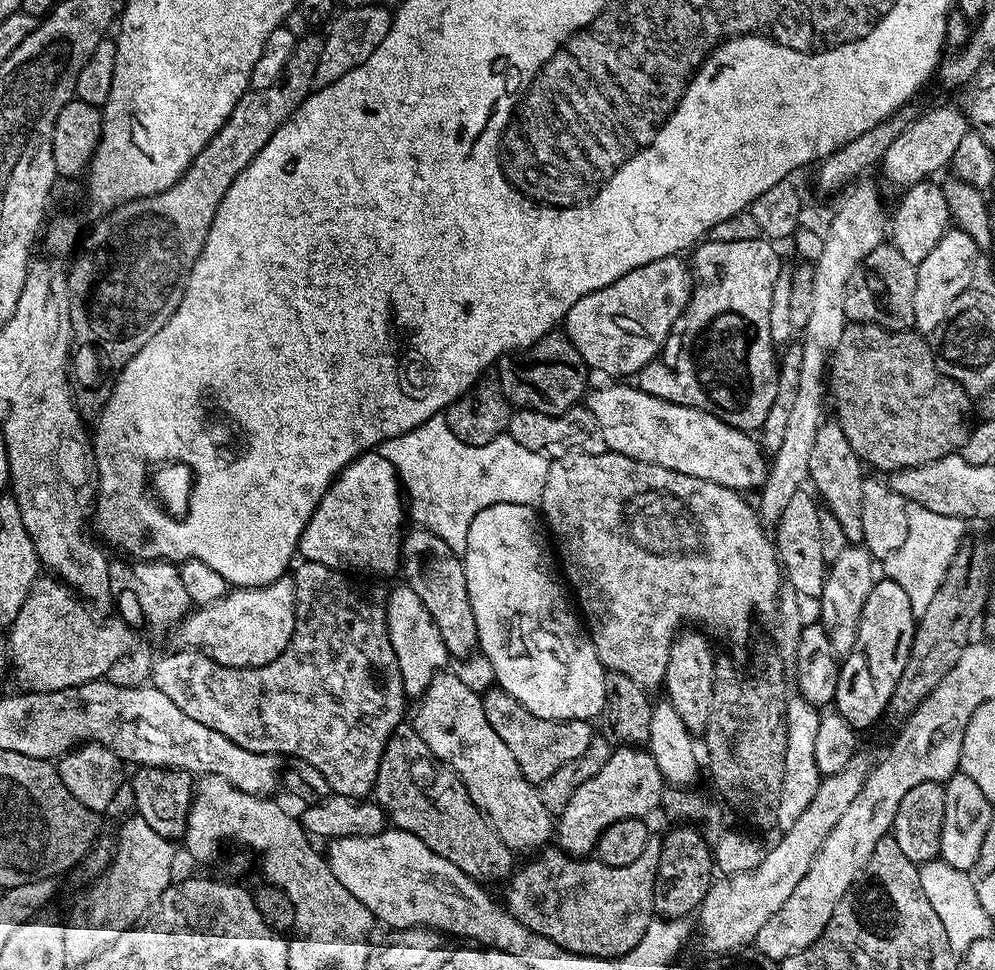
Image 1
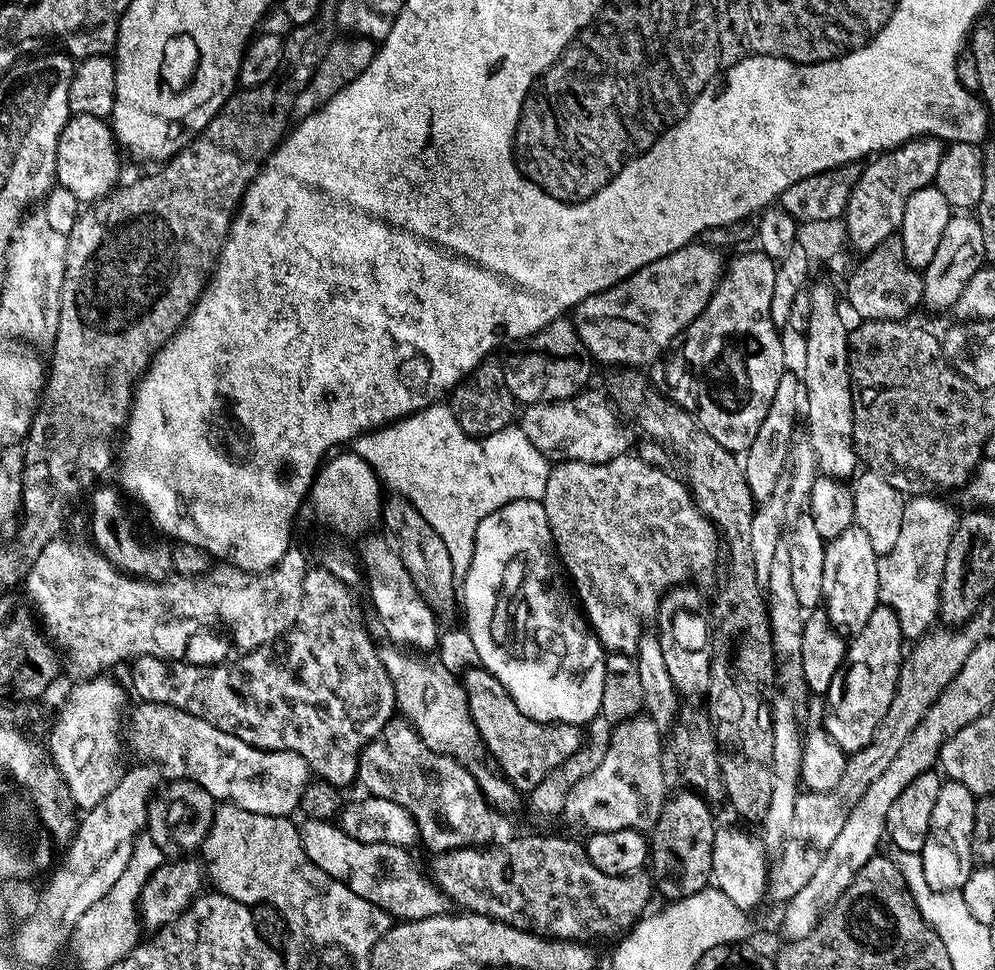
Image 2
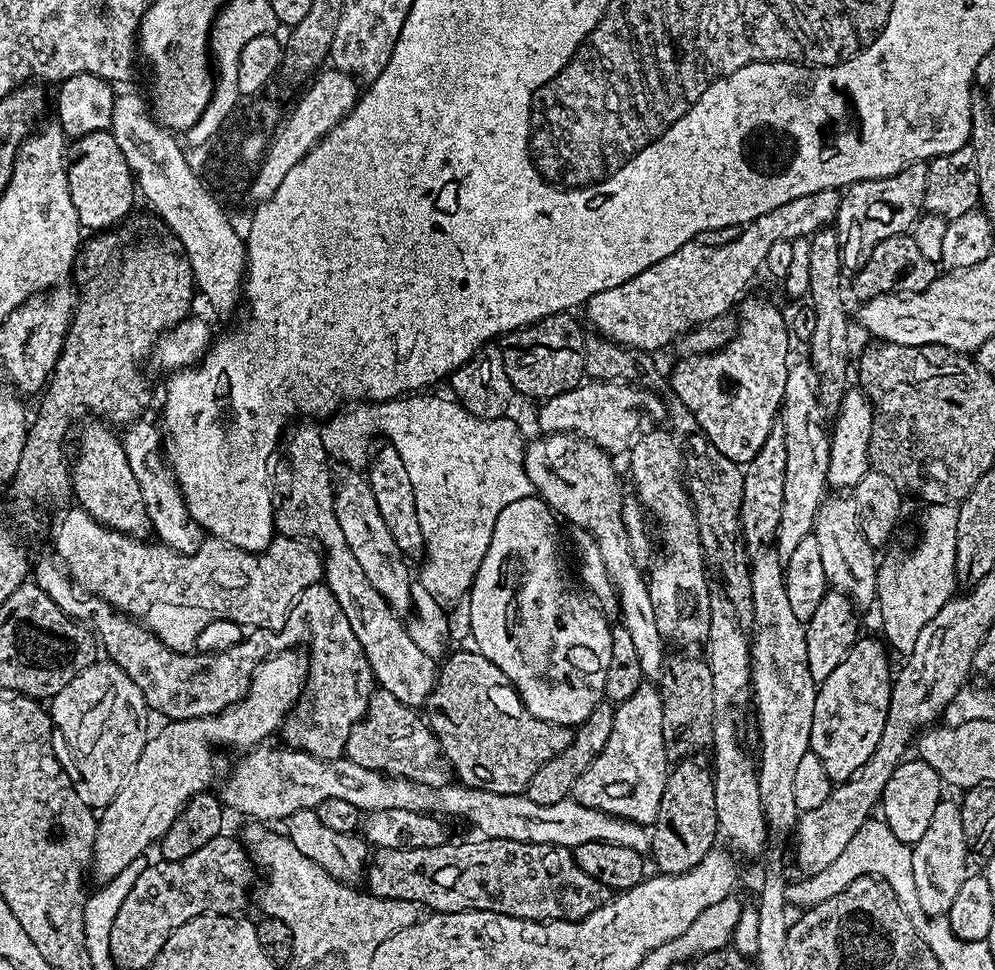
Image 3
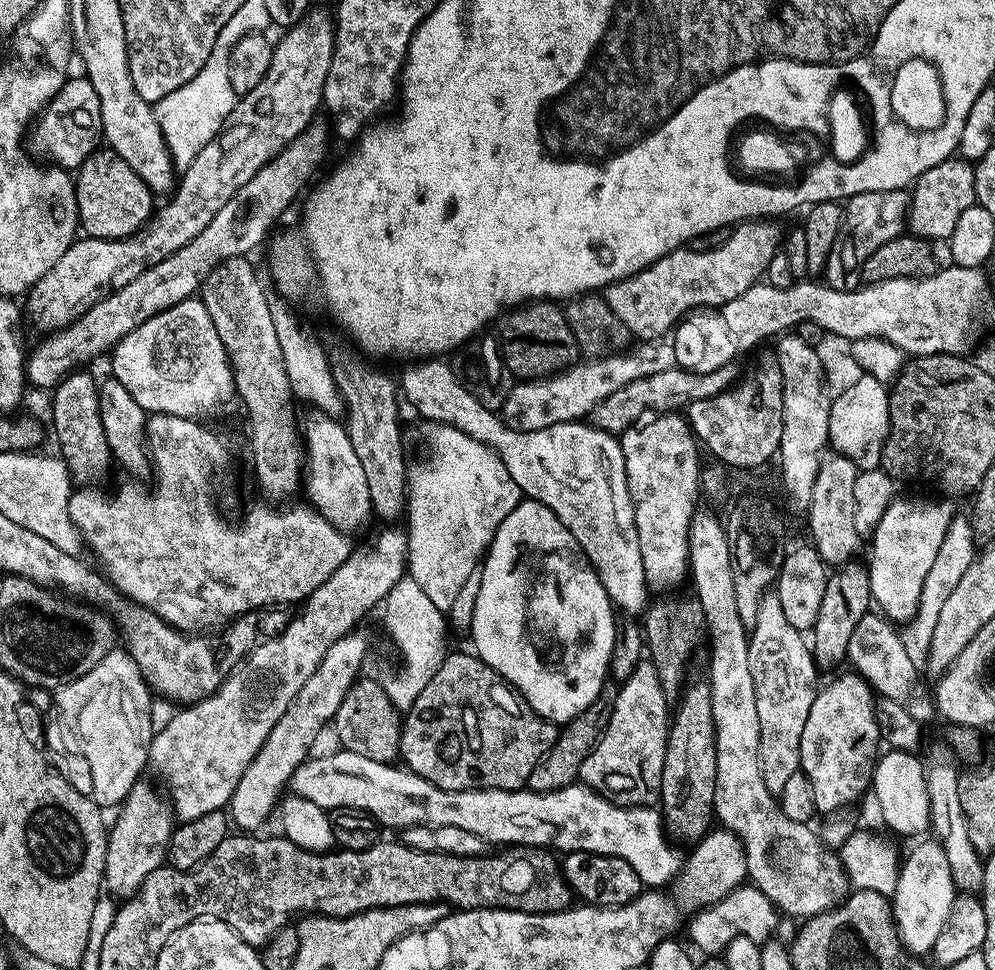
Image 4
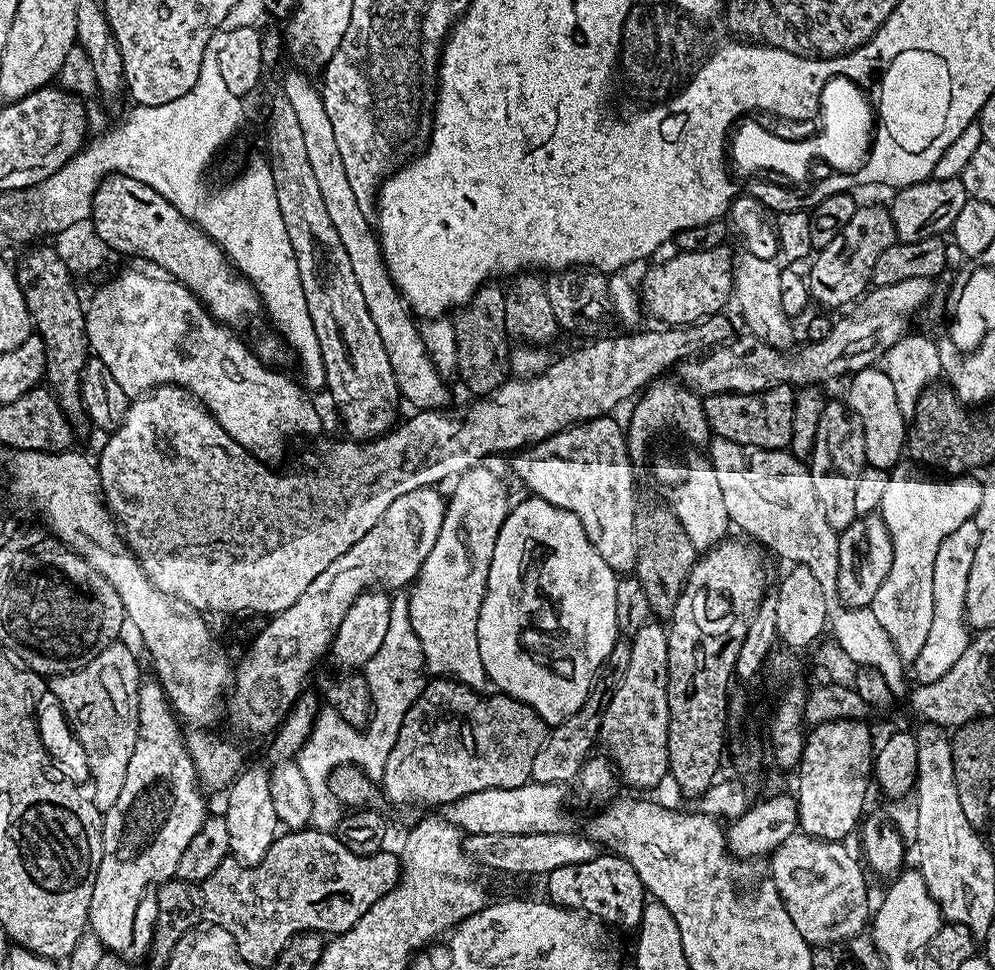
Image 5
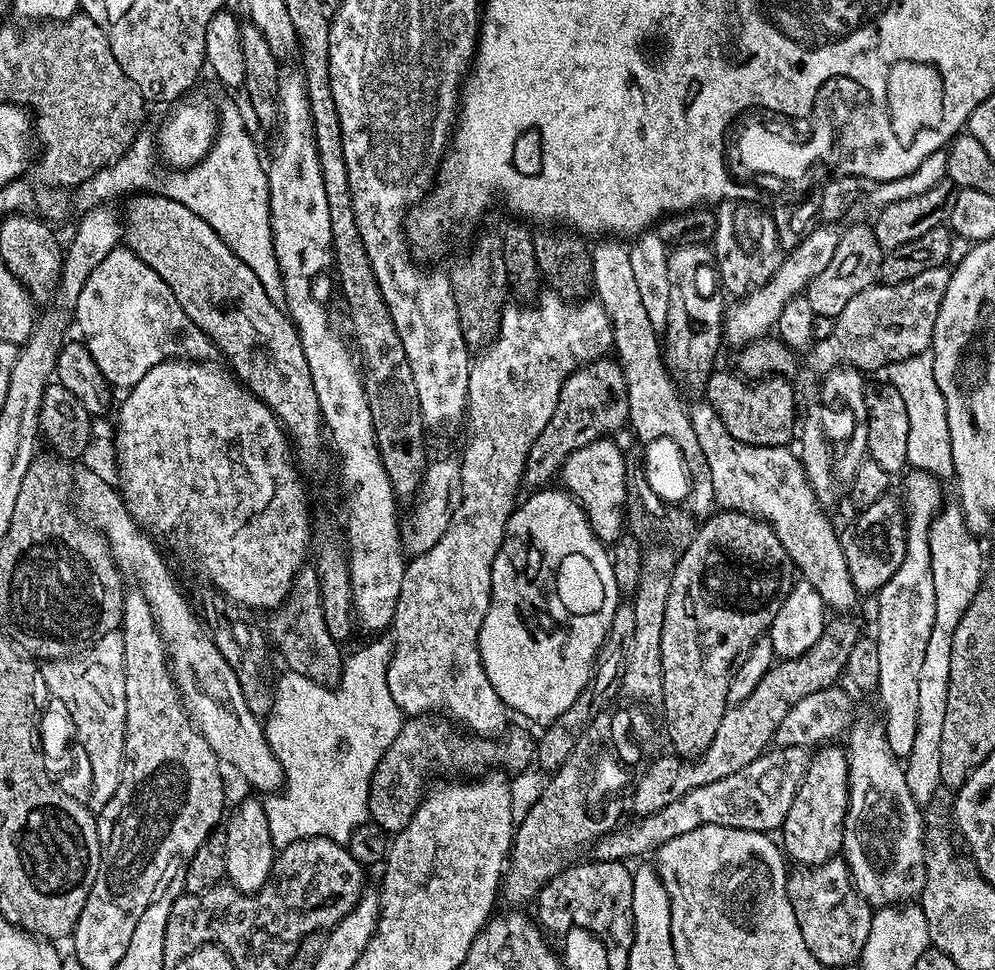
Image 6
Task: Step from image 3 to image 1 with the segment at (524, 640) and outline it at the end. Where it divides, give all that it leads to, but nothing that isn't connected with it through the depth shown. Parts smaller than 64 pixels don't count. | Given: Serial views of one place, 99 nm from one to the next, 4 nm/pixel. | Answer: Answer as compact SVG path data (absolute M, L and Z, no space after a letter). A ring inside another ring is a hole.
M496 504L493 508L478 510L474 522L470 522L470 534L468 535L468 551L463 557L464 568L468 576L468 590L470 604L475 610L474 617L477 621L477 638L479 640L479 651L494 666L496 684L509 692L526 710L538 714L547 720L588 720L592 715L597 715L598 710L604 707L603 682L606 669L602 661L596 659L596 647L590 642L587 627L582 626L582 620L574 611L571 599L564 597L566 584L561 573L552 566L548 566L548 552L540 548L540 528L542 532L542 520L539 515L532 516L533 509L528 506L517 506L515 504Z

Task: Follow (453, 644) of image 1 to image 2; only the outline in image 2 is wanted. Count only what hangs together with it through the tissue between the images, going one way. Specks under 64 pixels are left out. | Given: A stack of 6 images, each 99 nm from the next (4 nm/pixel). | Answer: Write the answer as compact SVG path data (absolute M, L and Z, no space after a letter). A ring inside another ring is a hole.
M390 494L383 499L380 522L387 530L385 533L394 541L402 566L409 571L423 601L430 606L439 621L452 619L456 608L458 612L458 577L453 574L450 554L442 538L404 496Z

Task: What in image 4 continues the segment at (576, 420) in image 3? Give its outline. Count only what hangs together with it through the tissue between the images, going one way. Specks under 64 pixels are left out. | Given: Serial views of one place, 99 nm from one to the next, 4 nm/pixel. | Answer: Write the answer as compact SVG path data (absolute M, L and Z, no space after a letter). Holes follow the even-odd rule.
M731 363L725 368L714 370L713 373L691 373L690 370L665 366L654 374L646 378L638 378L627 384L622 390L610 394L610 398L603 400L590 413L591 423L604 431L619 434L627 428L639 425L649 414L687 409L688 405L702 398L717 396L718 393L724 392L737 383L736 367L735 363Z

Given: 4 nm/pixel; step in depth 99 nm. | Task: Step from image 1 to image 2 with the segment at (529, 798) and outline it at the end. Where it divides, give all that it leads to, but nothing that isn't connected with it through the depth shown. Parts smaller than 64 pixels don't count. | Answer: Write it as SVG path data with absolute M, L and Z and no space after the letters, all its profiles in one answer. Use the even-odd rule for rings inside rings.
M399 646L387 647L379 649L380 660L394 686L399 715L412 725L422 742L426 742L430 750L460 761L460 765L467 768L478 782L482 794L493 809L516 808L522 804L521 793L517 792L515 786L480 761L485 759L486 749L480 742L480 735L468 712L468 699L457 673L445 668L435 655L417 654Z

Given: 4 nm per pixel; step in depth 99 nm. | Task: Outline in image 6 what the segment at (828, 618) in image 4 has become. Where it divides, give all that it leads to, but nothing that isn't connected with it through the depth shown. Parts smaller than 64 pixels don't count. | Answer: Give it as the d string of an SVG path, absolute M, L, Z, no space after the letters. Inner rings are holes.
M889 494L878 498L874 506L859 509L856 521L845 532L839 533L842 554L846 558L848 576L854 582L857 593L876 594L880 588L893 578L906 554L907 530L905 528L905 509L901 501Z

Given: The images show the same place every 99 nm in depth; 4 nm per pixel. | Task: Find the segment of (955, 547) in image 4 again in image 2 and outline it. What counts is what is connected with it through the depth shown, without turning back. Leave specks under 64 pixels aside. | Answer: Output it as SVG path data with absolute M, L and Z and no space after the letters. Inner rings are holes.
M939 495L913 496L905 499L902 530L890 554L879 557L879 603L894 610L905 641L915 642L937 623L940 614L940 587L946 566L946 550L956 529L958 512Z

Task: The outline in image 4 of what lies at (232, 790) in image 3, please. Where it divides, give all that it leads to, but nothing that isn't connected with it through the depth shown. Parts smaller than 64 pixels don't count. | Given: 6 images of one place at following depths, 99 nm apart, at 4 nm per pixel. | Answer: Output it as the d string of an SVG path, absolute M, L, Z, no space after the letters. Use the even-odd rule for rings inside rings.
M335 750L329 756L313 755L311 758L304 760L298 766L298 770L294 770L290 781L290 788L295 795L302 798L310 798L310 802L314 802L314 806L331 810L334 808L353 808L354 810L362 810L366 814L373 816L377 822L385 829L397 828L403 830L410 826L459 826L461 830L471 830L472 833L478 834L478 838L488 841L494 846L527 846L530 848L542 848L545 850L555 850L560 854L570 852L589 852L590 854L606 854L614 858L622 858L626 862L630 862L630 866L634 866L634 870L638 874L641 885L647 886L652 890L660 890L665 886L671 885L673 881L679 877L682 871L682 852L680 852L675 843L670 839L665 826L661 809L656 806L634 806L626 807L625 804L616 804L612 800L607 800L600 792L595 792L592 788L588 788L585 784L579 782L566 786L562 790L554 790L553 792L533 792L531 790L517 790L515 792L507 792L506 790L498 790L497 788L471 788L470 790L442 790L438 786L434 786L434 782L426 782L426 778L422 778L418 774L409 772L403 766L393 766L391 763L383 764L374 758L366 758L362 754L354 754L343 750Z

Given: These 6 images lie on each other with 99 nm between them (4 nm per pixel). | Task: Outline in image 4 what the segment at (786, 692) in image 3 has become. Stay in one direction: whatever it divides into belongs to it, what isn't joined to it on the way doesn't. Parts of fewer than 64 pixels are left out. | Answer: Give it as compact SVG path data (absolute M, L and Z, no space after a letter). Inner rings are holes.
M775 594L762 598L762 606L758 610L758 622L750 630L748 640L750 654L750 675L754 677L754 699L758 702L758 754L762 762L762 778L766 782L766 790L779 794L786 782L795 772L800 771L800 751L802 750L802 729L806 726L806 717L810 714L810 706L814 706L814 698L818 691L816 684L816 657L812 654L805 633L794 630L790 622L786 622L786 613L782 610L782 602Z

